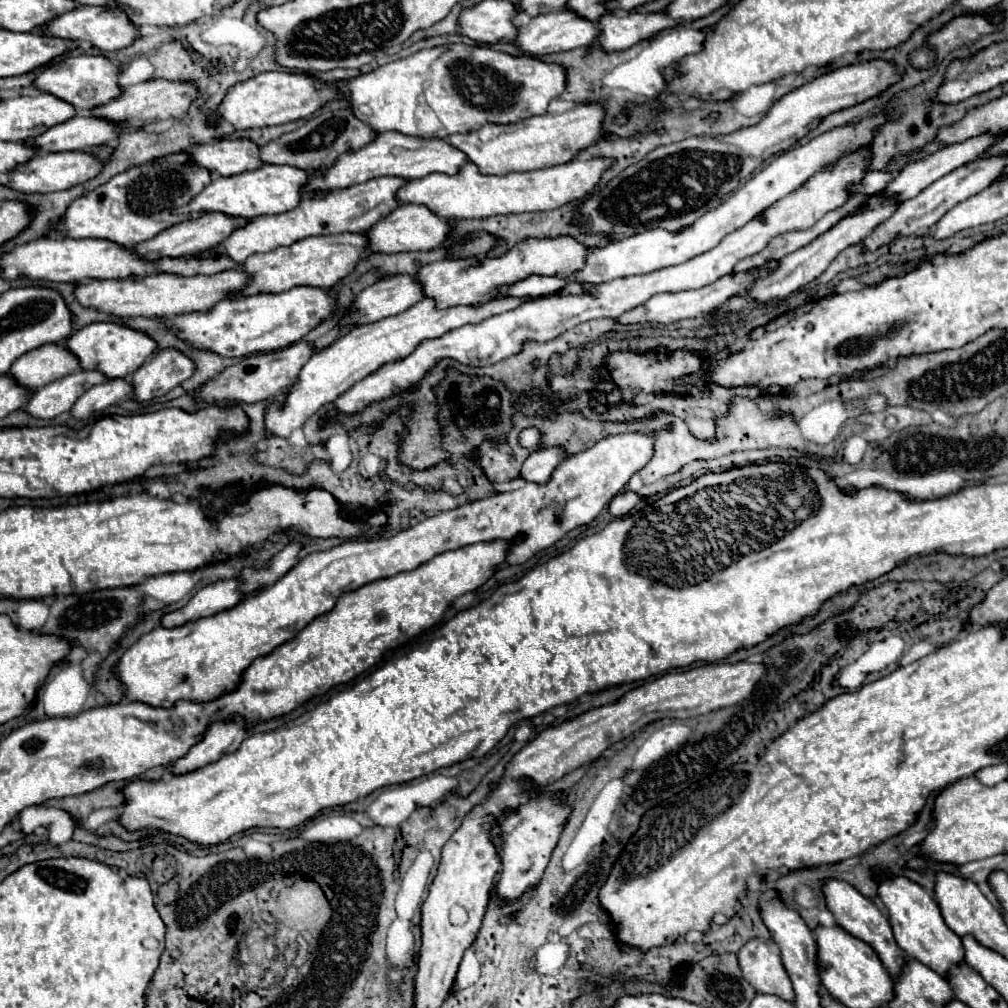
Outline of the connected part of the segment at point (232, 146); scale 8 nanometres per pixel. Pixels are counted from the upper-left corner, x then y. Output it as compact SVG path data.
M226 138L218 144L202 144L190 152L192 162L220 176L232 176L262 166L260 148L248 138Z

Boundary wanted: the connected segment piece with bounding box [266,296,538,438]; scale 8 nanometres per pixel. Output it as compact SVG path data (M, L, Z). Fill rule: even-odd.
M506 296L506 298L488 300L488 302L476 304L476 306L450 306L450 308L442 310L436 306L434 298L422 298L418 304L410 306L406 312L400 312L398 316L388 316L374 324L360 324L360 326L352 328L346 336L338 338L332 346L324 348L322 352L316 352L304 364L304 368L300 370L298 384L294 384L294 388L288 390L288 398L286 398L284 406L278 406L278 404L268 406L268 410L266 410L268 434L288 438L290 432L300 428L318 408L322 408L328 402L334 402L338 396L346 394L354 384L362 382L366 376L374 374L378 368L392 364L394 360L406 358L424 340L440 338L440 336L448 334L450 330L456 330L466 324L478 324L490 316L514 310L522 302L528 302L528 300L538 300L538 298Z

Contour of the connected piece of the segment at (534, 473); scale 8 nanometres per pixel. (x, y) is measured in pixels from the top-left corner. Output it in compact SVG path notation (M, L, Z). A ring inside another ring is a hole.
M546 448L546 450L538 450L532 452L530 458L524 462L522 468L522 478L530 480L530 482L538 482L544 484L550 474L554 472L554 468L564 460L564 452L562 448Z

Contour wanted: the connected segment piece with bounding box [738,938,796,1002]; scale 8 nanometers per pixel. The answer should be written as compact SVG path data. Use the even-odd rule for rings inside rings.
M758 938L748 940L738 952L742 976L754 984L760 994L774 994L786 1002L794 1002L796 994L790 976L782 964L778 950Z

